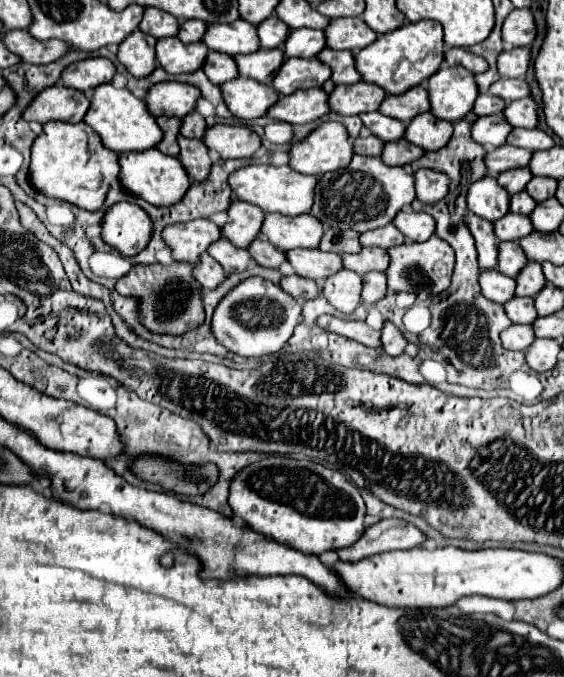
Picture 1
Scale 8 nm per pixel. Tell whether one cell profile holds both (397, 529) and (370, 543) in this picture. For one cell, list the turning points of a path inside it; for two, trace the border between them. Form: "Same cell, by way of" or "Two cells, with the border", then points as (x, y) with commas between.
Same cell, by way of (371, 544)

